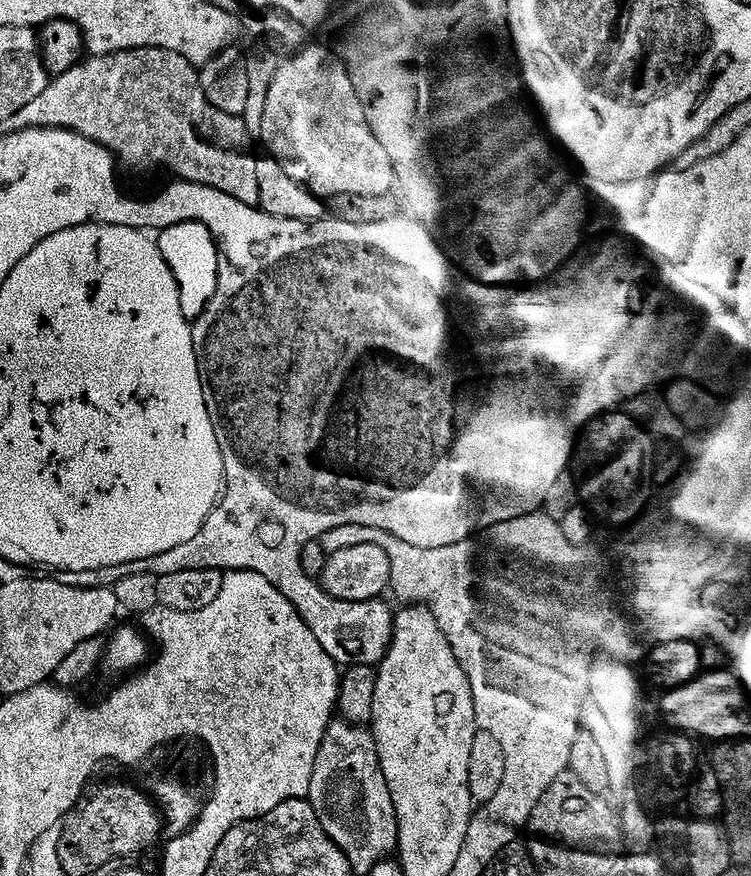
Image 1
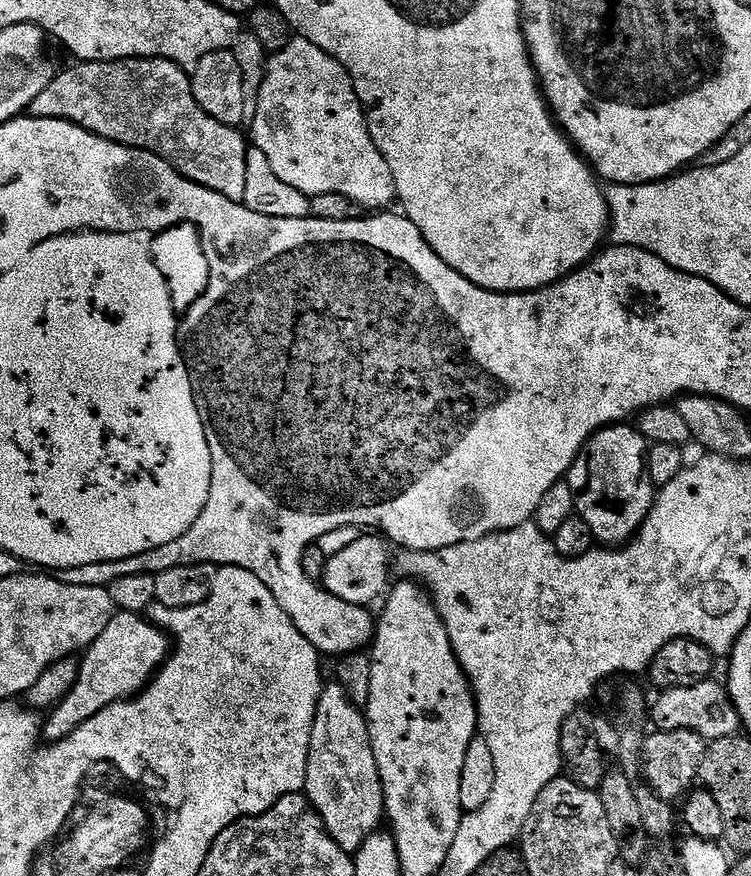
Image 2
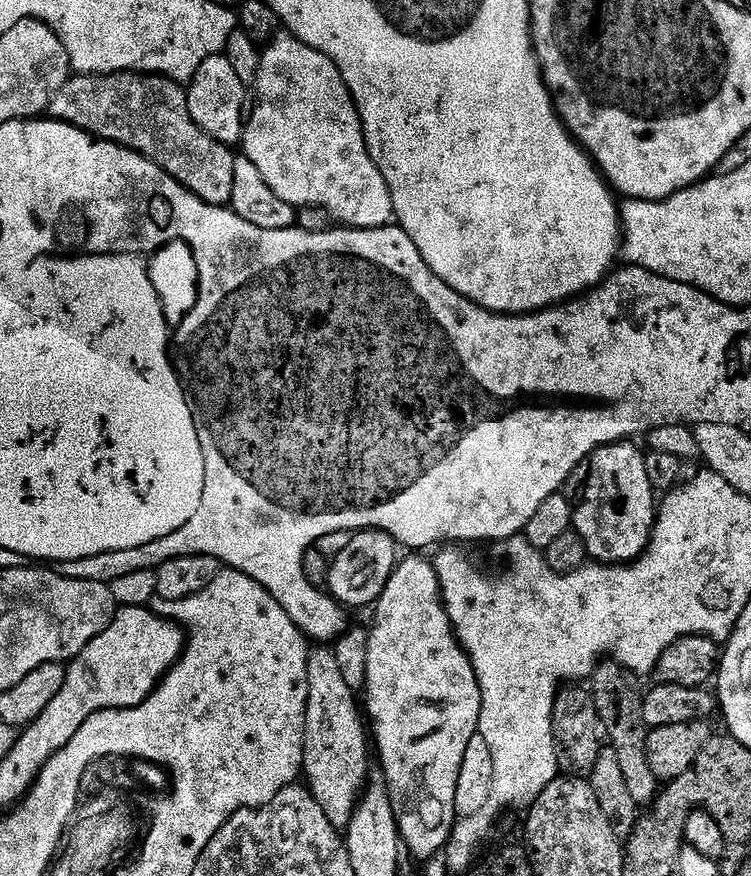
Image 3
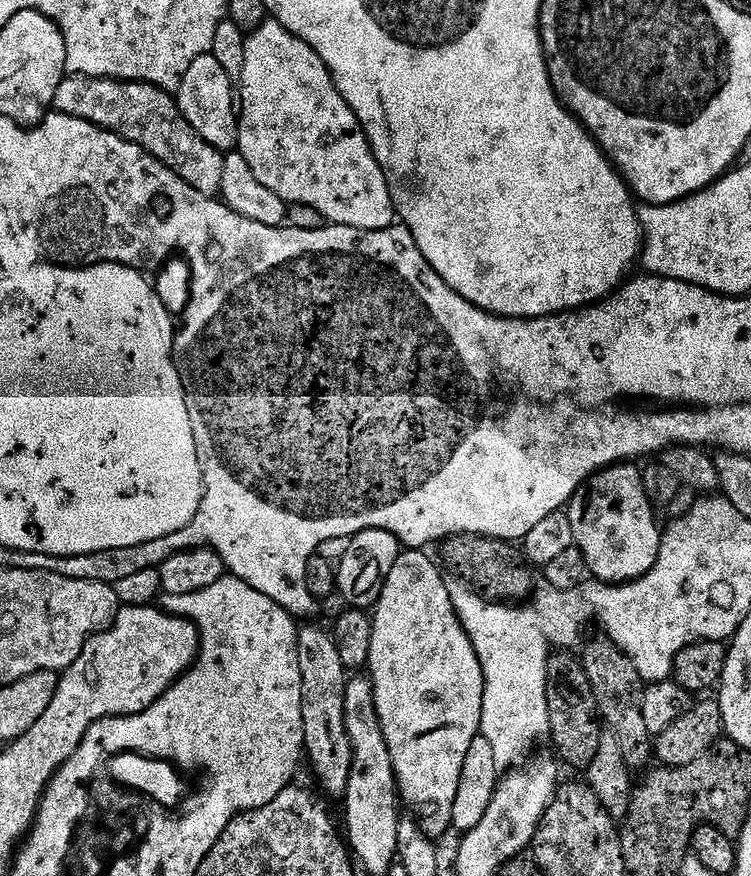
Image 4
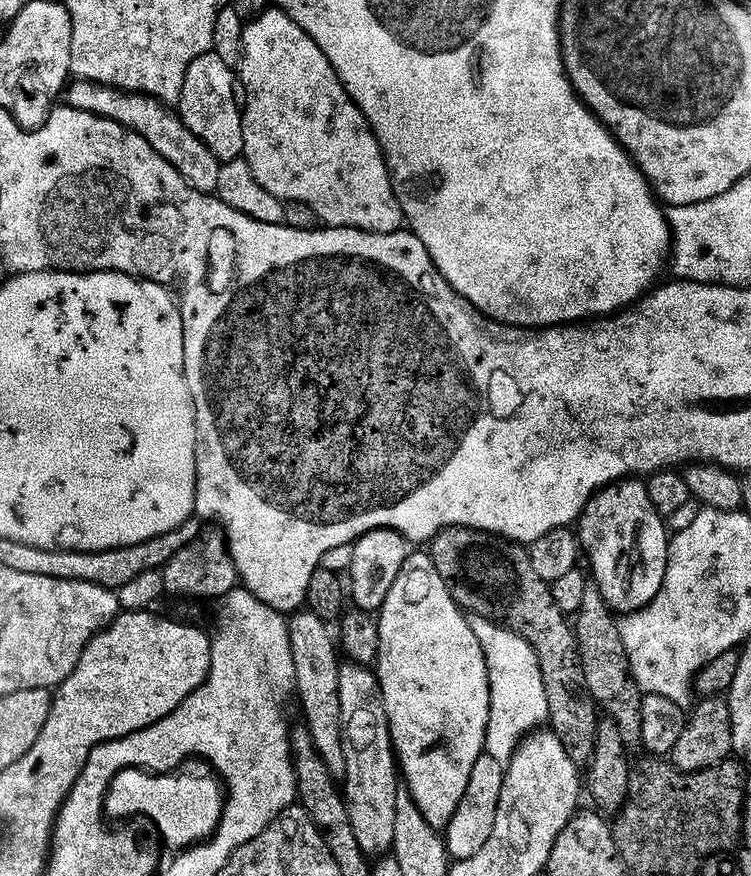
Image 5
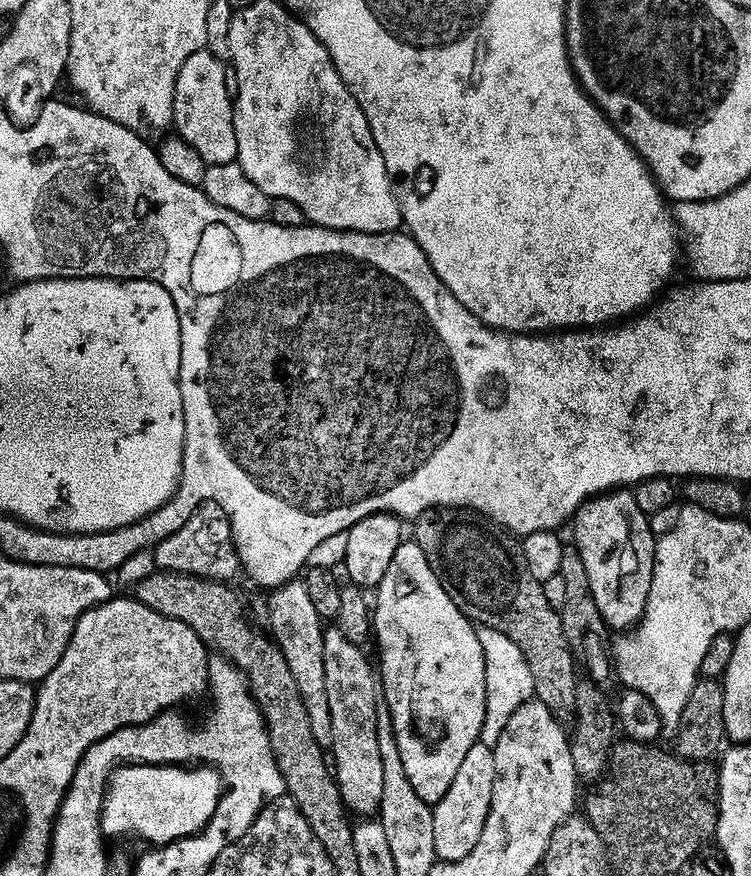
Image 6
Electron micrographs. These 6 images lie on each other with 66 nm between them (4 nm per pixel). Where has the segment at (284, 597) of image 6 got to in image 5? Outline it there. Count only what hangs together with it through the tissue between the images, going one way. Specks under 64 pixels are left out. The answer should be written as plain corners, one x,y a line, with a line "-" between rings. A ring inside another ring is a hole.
300,610
287,621
290,650
294,656
296,682
295,695
300,695
300,708
304,711
303,723
312,736
317,754
329,766
344,763
344,751
340,738
340,719
338,718
338,648
334,636
328,633
329,625
311,610

